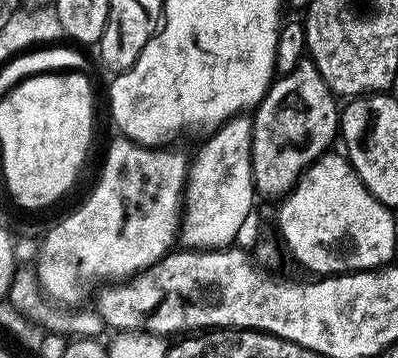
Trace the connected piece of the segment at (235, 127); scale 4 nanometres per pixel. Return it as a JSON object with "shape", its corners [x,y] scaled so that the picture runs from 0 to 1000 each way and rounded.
{"shape":[[[621,321],[580,327],[518,385],[520,397],[477,441],[470,522],[460,534],[460,615],[450,631],[457,682],[472,698],[573,693],[646,564],[631,475],[631,341],[633,330]]]}

